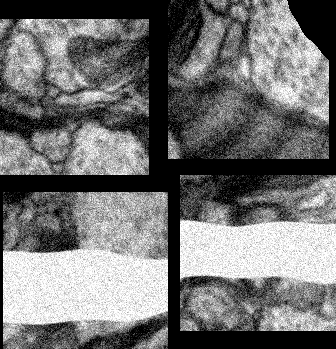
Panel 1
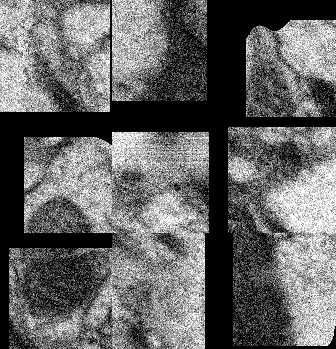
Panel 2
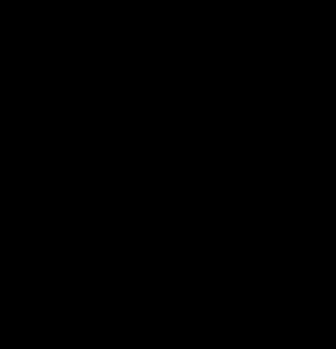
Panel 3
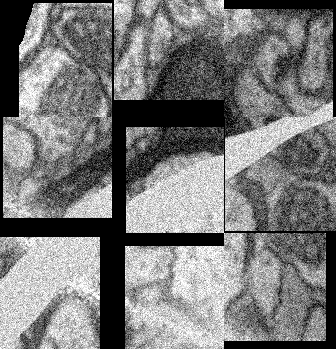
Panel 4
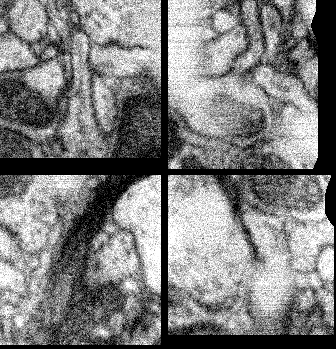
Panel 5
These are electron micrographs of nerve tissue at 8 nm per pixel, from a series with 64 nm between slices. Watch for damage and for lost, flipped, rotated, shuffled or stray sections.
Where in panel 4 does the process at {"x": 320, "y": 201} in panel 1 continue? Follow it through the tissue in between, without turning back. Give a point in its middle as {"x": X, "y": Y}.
{"x": 269, "y": 59}

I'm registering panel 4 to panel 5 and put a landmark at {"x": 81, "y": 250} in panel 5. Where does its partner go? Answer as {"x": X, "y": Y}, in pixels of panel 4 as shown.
{"x": 87, "y": 184}

